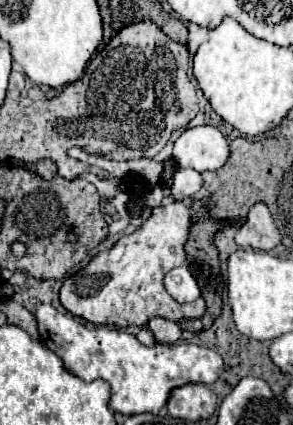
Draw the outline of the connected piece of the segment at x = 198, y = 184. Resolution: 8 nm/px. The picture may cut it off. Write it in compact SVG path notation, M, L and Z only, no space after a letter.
M190 167L186 169L176 169L172 177L172 195L176 199L182 197L192 197L202 189L202 175Z

